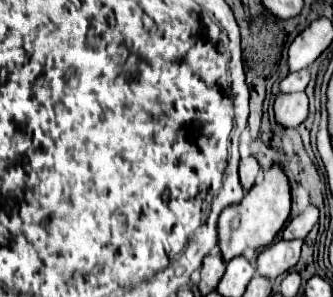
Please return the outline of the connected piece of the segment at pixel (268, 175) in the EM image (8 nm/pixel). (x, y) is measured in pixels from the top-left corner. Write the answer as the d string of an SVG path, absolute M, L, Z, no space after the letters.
M271 166L263 172L263 180L259 180L239 204L227 206L217 222L217 234L219 234L219 248L223 262L229 262L235 256L241 256L243 250L253 248L265 248L273 242L277 232L283 228L285 220L291 212L291 192L285 172L279 166Z

